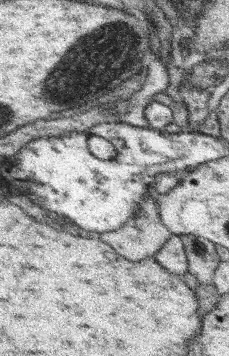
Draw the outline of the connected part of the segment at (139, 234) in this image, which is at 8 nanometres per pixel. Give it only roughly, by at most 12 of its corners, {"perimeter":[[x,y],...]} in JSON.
{"perimeter":[[150,193],[127,226],[101,238],[124,258],[155,257],[174,232]]}

